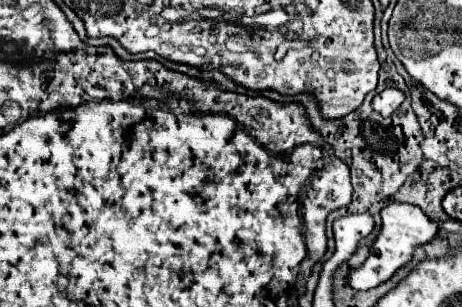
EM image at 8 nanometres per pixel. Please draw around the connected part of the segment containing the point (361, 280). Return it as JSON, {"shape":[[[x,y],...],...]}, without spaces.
{"shape":[[[391,202],[381,210],[381,232],[377,234],[369,258],[355,270],[349,272],[347,276],[347,284],[353,290],[371,290],[375,286],[379,286],[381,282],[389,280],[397,268],[401,268],[403,264],[407,264],[411,260],[411,254],[417,246],[429,242],[435,238],[437,234],[437,224],[433,220],[429,220],[419,206],[415,204],[407,204],[407,202]]]}

